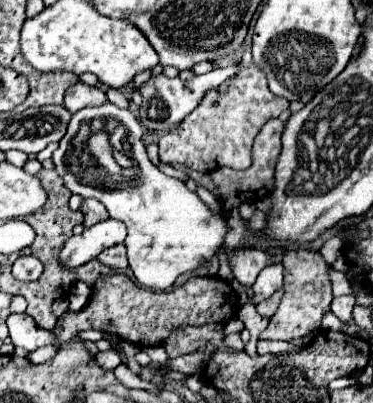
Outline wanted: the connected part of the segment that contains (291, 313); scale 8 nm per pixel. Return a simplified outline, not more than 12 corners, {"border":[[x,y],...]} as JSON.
{"border":[[320,252],[284,254],[284,296],[264,340],[320,328],[332,286]]}

